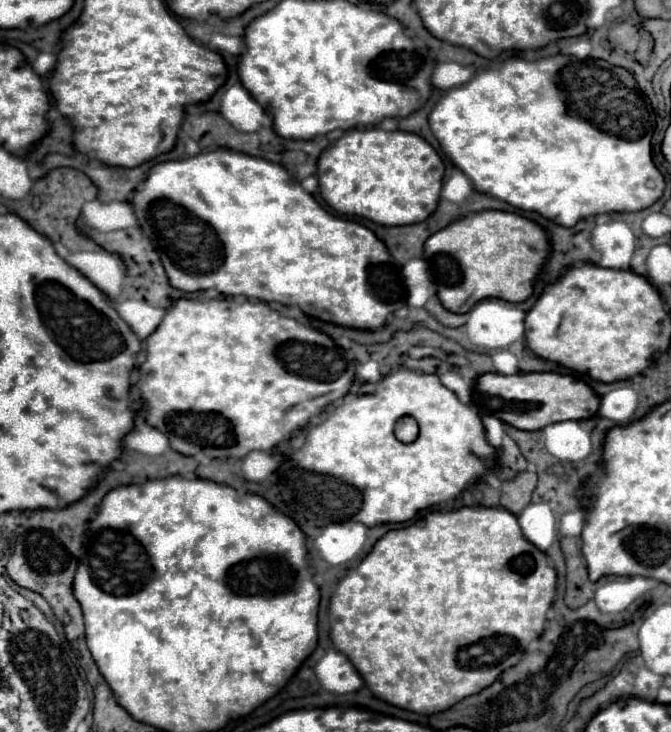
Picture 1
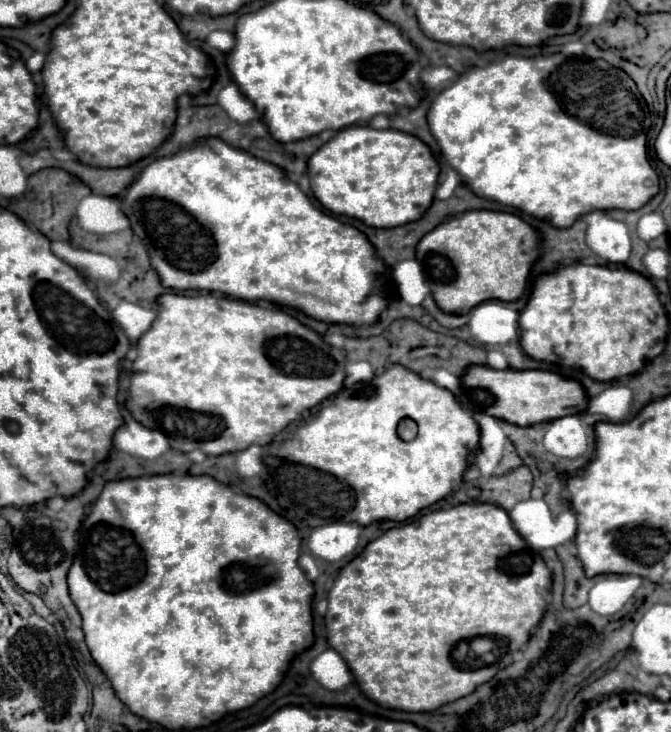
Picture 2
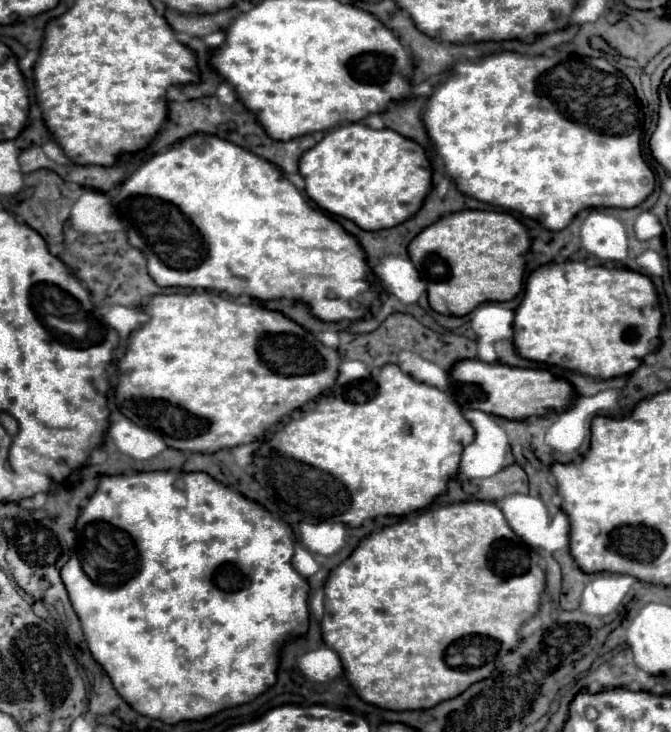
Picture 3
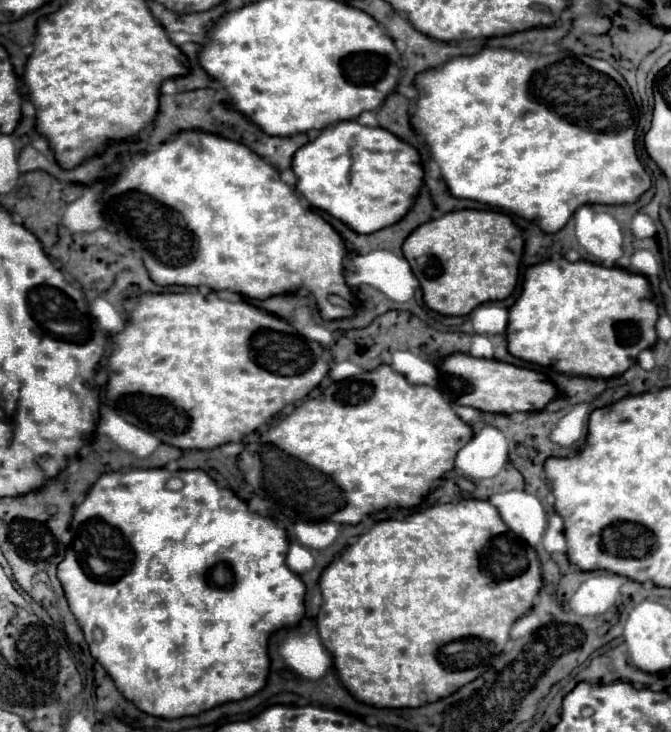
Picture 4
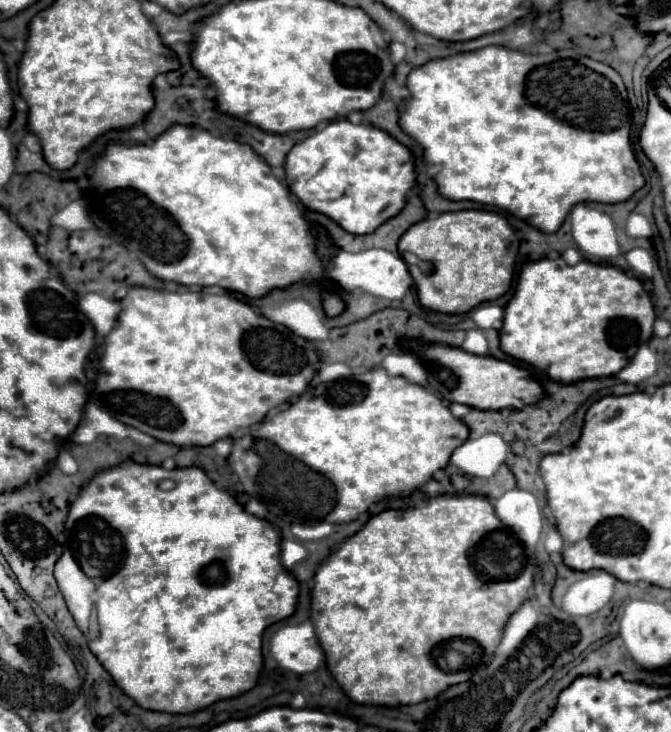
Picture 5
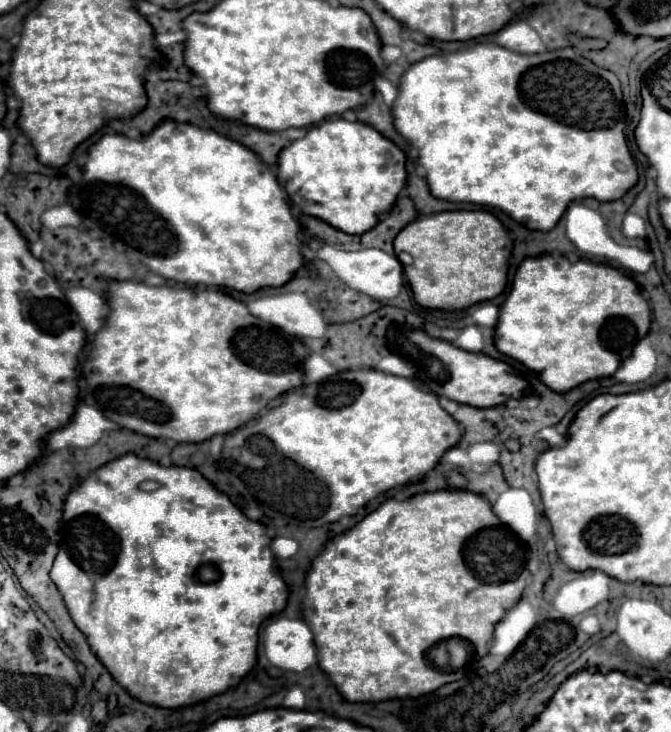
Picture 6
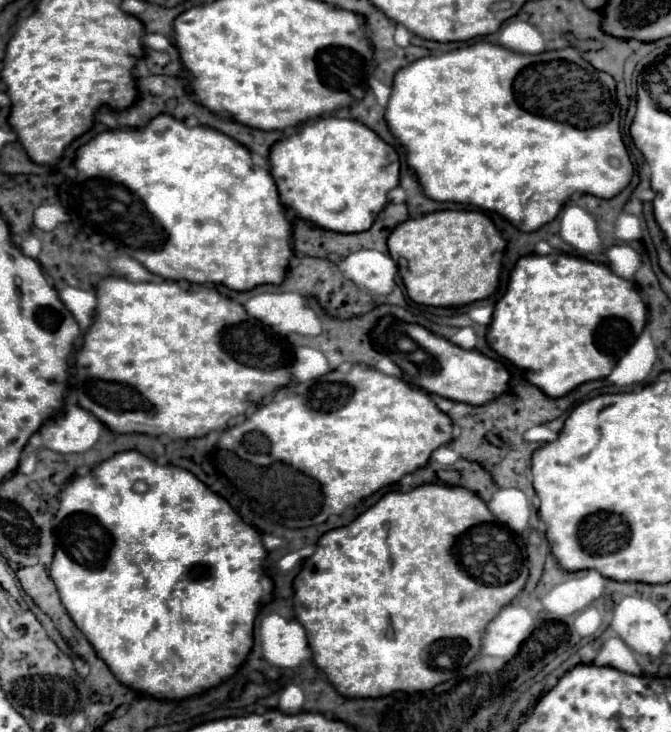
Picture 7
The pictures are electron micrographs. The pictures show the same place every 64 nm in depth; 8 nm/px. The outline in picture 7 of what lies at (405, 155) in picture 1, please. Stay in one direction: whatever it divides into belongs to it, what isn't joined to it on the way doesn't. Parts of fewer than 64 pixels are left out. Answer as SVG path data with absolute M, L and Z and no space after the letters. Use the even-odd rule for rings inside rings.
M322 116L302 124L300 132L270 146L272 176L280 202L298 218L332 232L364 232L386 206L388 190L398 186L396 150L358 120Z

